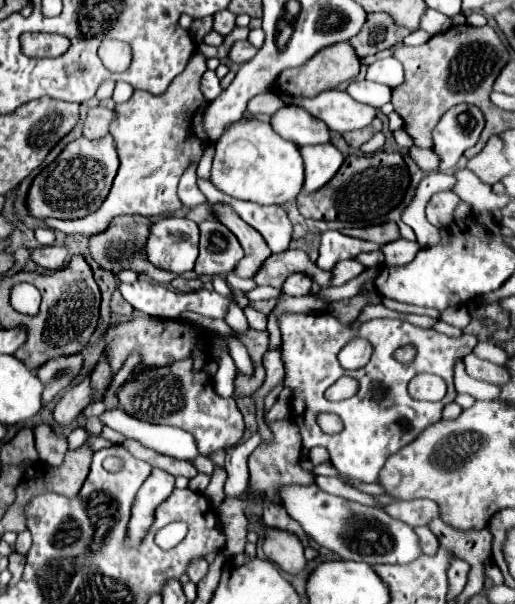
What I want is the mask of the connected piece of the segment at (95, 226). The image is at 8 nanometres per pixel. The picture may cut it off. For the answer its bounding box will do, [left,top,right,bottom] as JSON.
[44,51,212,235]

